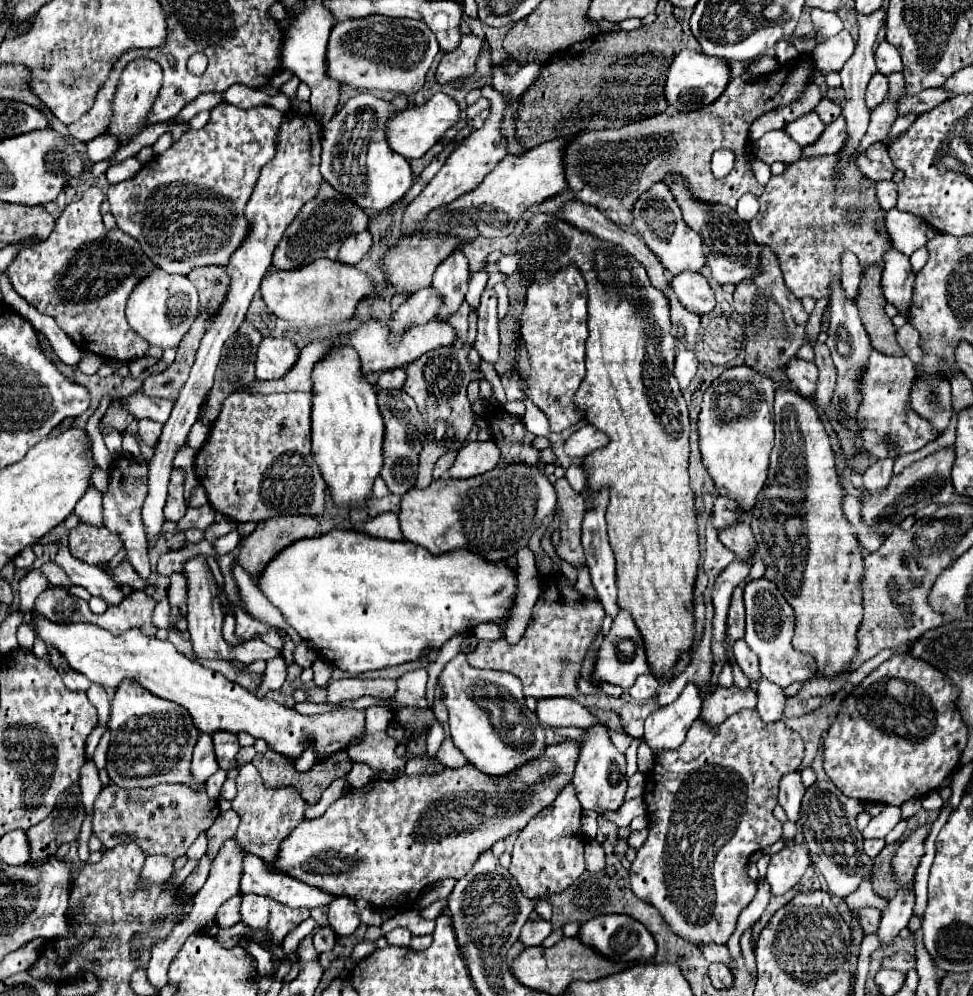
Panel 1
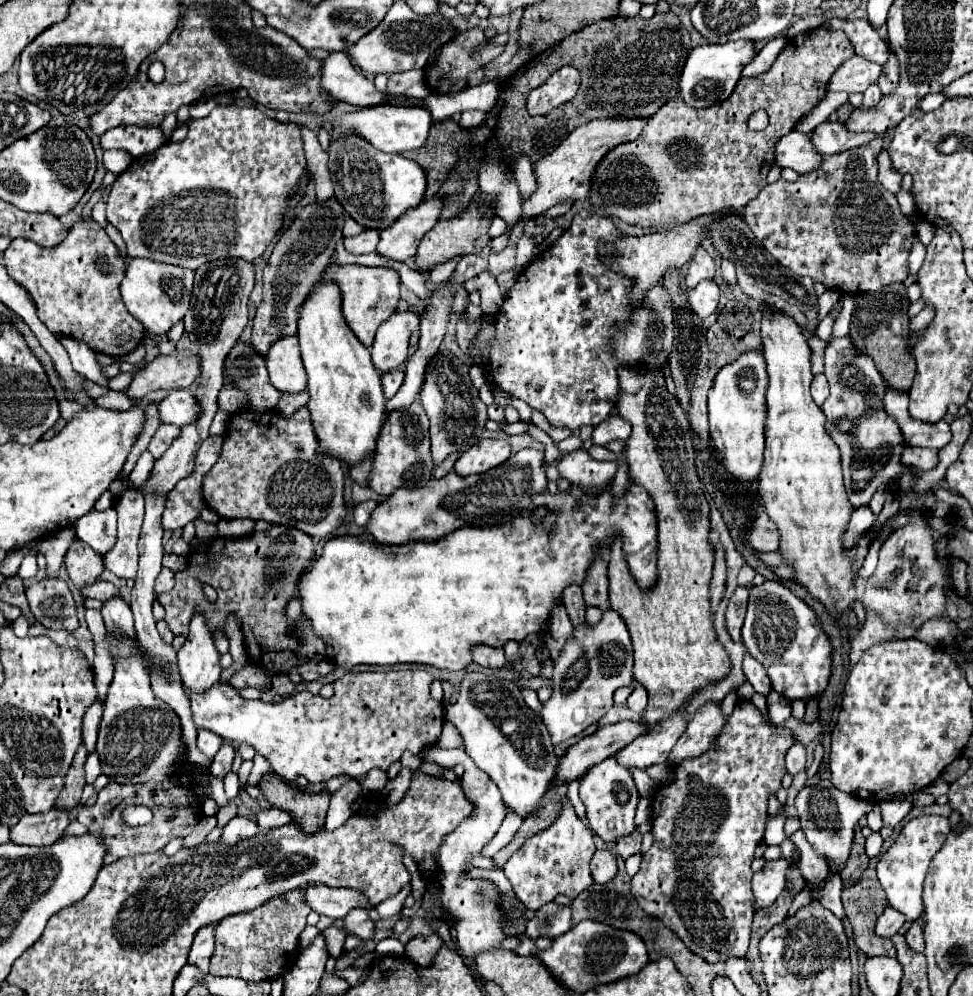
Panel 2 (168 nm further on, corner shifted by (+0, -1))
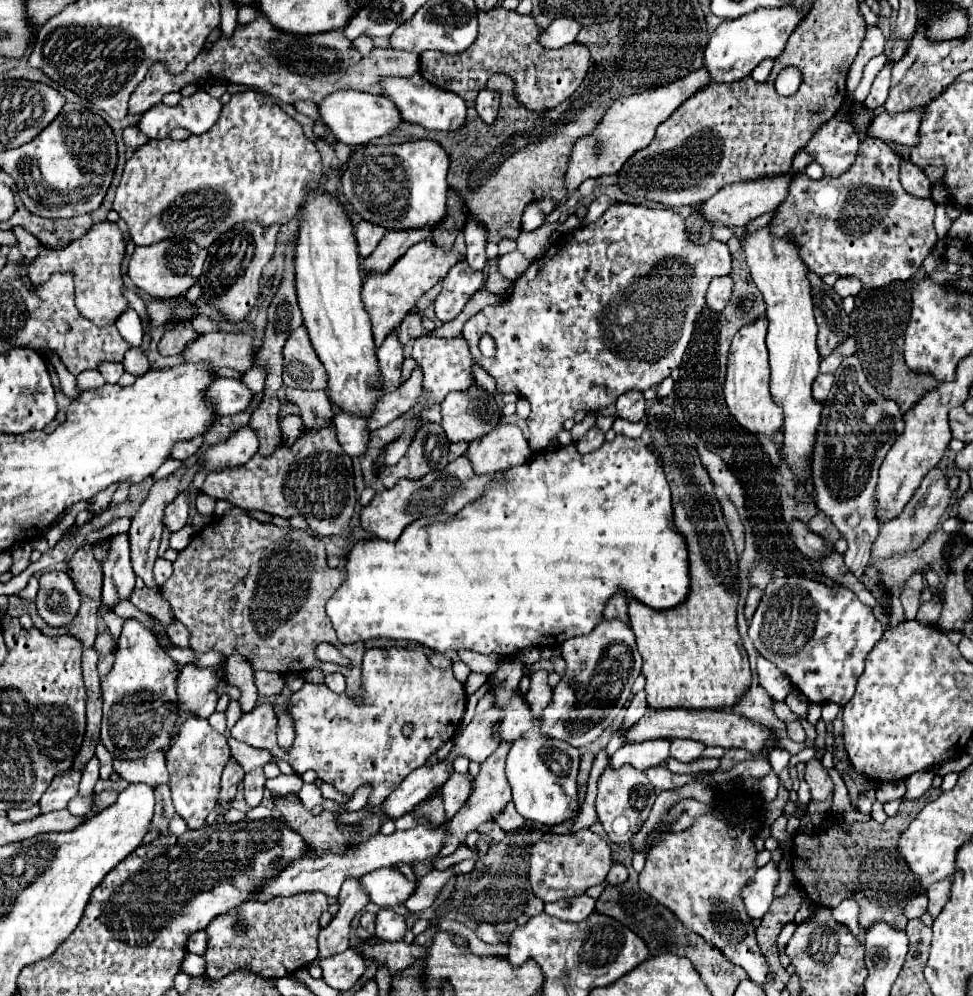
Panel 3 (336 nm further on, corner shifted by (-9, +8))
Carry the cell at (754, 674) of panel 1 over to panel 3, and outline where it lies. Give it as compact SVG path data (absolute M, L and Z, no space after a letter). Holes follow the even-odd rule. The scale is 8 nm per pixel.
M758 656L758 676L760 676L760 686L778 702L782 702L788 692L792 690L792 682L790 678L786 678L786 674L782 674L782 670L778 670L774 664L770 664L766 658Z

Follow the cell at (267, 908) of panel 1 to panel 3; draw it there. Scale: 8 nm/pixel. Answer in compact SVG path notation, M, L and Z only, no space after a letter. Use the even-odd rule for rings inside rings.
M302 892L294 896L278 896L268 902L250 900L242 906L220 914L206 928L210 940L206 958L206 974L224 978L226 974L250 968L262 978L282 978L308 966L318 956L318 918L326 912L328 900L322 892Z

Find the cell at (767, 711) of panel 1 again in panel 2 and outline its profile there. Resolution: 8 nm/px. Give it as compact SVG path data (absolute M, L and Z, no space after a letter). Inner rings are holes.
M771 691L767 697L767 711L771 721L775 721L777 725L783 725L791 717L791 701L779 695L777 691Z

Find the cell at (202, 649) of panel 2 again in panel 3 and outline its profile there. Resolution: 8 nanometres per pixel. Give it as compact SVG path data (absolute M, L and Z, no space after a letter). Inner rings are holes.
M196 662L186 664L178 676L178 704L180 718L174 728L174 736L178 734L178 726L186 712L208 718L216 712L218 694L216 688L222 682L224 672L220 668L200 668Z

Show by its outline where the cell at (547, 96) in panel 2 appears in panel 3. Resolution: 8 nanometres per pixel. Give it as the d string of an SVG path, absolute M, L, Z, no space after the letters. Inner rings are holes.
M496 6L490 12L478 12L478 24L480 24L478 42L474 42L462 54L442 54L442 50L422 52L420 54L420 74L422 74L422 78L426 78L428 82L432 82L438 88L456 92L466 102L474 102L476 100L476 94L486 86L486 80L492 74L496 74L496 72L504 72L510 78L514 78L518 100L528 110L534 110L534 112L544 112L548 108L558 106L568 96L572 96L574 90L586 78L586 72L588 72L588 66L590 66L590 52L586 50L586 46L582 46L582 44L568 44L568 46L558 48L558 50L546 50L546 48L538 46L536 38L540 34L540 28L536 26L532 14L520 16L518 12L508 12L508 10L500 8L500 6Z

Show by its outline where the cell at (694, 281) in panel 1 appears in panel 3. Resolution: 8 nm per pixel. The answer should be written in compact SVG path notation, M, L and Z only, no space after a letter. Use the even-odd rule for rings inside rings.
M730 276L714 278L710 282L710 286L708 286L708 292L706 292L706 304L708 304L708 308L712 308L714 312L724 310L730 294L732 294L732 278Z

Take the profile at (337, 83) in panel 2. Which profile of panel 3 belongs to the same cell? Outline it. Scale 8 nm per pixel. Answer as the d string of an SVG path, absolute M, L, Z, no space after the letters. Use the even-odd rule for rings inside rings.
M420 72L410 76L410 78L382 78L380 82L382 92L398 106L402 112L402 118L406 122L420 124L428 130L456 130L458 126L464 124L466 118L466 102L448 90L442 90L430 82L426 82Z

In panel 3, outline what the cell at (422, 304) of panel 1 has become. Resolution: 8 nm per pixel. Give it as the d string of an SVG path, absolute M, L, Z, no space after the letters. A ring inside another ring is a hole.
M394 328L384 344L378 348L378 364L384 376L384 392L392 392L400 386L400 370L404 362L404 344L398 338L398 330Z

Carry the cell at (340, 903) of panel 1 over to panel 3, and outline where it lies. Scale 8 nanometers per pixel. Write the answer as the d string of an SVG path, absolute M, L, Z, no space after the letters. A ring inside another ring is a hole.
M392 908L390 910L380 910L376 914L376 936L380 940L388 940L388 942L398 942L402 940L406 932L406 922L404 916L396 914Z

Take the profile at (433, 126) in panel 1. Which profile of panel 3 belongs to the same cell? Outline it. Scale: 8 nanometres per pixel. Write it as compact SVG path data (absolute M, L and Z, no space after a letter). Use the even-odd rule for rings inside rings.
M340 90L330 94L318 104L320 116L324 124L334 132L334 136L350 146L366 144L370 140L376 140L384 134L390 134L400 124L404 124L400 110L394 106L394 102L388 96L376 96L368 92L356 92L356 90Z

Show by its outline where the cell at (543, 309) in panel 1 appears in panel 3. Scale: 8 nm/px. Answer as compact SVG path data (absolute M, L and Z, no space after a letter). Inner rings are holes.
M616 202L594 224L584 226L584 228L576 228L574 232L564 234L562 238L558 238L542 258L534 260L528 266L528 270L524 274L520 274L518 280L514 280L514 290L512 290L510 296L506 296L506 300L502 304L482 308L476 316L472 316L464 324L462 336L466 338L466 342L470 342L472 358L496 380L498 392L514 392L518 396L528 398L528 402L532 404L532 412L530 412L530 416L526 420L528 428L530 428L530 440L528 442L530 442L530 446L534 450L542 452L542 450L548 448L548 444L552 440L558 438L558 434L562 430L562 424L568 418L574 418L578 410L598 412L600 414L604 408L614 404L620 394L626 394L630 390L644 392L648 388L658 386L664 378L668 378L672 374L672 370L682 364L686 346L688 346L690 336L694 332L694 320L696 320L696 316L700 314L700 310L704 306L704 294L706 294L706 288L708 288L710 280L714 276L730 274L730 264L732 264L732 258L730 258L730 252L728 252L726 244L716 242L716 240L710 240L706 246L692 244L686 238L684 220L674 210L652 210L652 208L646 208L646 206L640 206L640 204ZM484 334L490 334L496 340L496 350L498 352L490 360L484 358L480 354L480 350L478 350L478 340Z

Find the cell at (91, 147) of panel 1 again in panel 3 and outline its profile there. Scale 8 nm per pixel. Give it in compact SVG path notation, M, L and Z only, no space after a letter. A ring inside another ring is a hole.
M198 90L190 98L182 98L178 106L170 108L166 104L156 104L140 116L136 126L148 140L162 140L176 128L202 134L214 126L220 110L222 104L218 98L212 98L206 90Z

